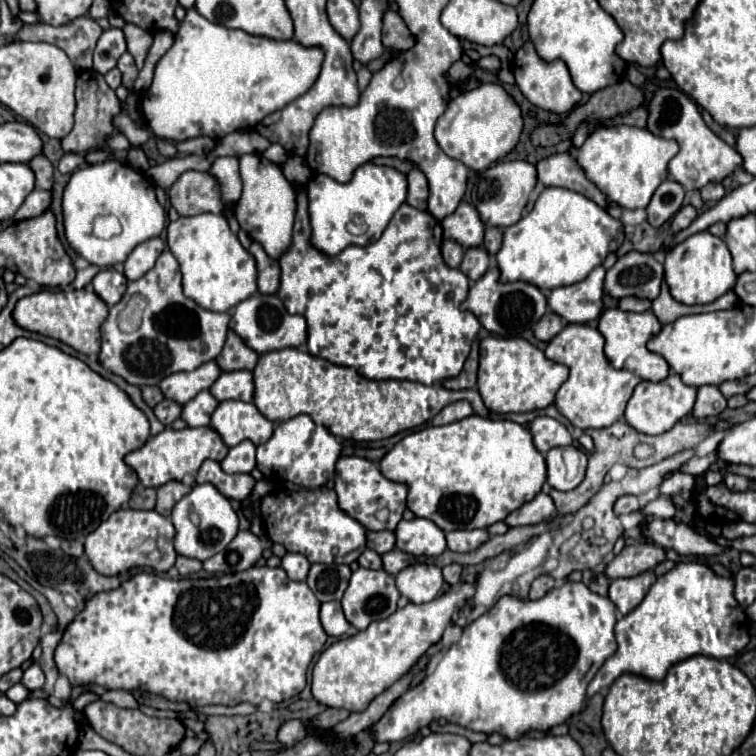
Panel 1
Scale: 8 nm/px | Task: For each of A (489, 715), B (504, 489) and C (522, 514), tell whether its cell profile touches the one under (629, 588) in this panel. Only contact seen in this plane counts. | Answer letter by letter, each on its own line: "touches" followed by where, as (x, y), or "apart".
A: touches (613, 604)
B: apart
C: apart

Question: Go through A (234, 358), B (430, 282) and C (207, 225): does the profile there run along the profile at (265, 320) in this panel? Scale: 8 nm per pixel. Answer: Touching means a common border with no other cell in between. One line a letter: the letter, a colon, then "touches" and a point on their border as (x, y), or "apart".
A: touches (244, 342)
B: touches (295, 313)
C: touches (243, 300)

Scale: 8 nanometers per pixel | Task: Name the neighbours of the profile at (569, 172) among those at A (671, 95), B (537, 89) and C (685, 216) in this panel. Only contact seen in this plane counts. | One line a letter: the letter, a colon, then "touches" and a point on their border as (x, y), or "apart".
A: apart
B: apart
C: apart

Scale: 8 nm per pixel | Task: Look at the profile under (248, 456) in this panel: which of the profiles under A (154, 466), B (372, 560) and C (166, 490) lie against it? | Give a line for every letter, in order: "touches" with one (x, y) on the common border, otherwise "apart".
A: touches (225, 455)
B: apart
C: apart

